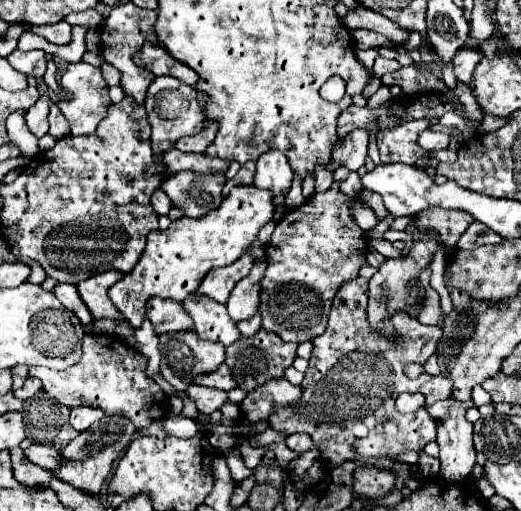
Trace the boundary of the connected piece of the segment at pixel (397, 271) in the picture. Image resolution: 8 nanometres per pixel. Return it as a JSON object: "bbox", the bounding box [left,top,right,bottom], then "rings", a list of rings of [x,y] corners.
{"bbox":[367,232,437,334],"rings":[[[421,232],[421,238],[413,240],[411,250],[409,250],[407,256],[388,258],[379,266],[379,270],[377,270],[377,272],[373,274],[373,278],[369,280],[369,308],[367,308],[367,314],[369,314],[371,328],[383,330],[383,332],[389,334],[389,332],[391,332],[391,326],[387,324],[387,320],[389,320],[391,312],[395,312],[395,310],[405,310],[407,306],[411,306],[411,304],[417,302],[417,296],[415,296],[413,292],[407,292],[407,290],[405,290],[405,284],[409,282],[409,278],[419,276],[419,270],[431,262],[435,250],[437,250],[435,234],[433,234],[433,232]]]}

